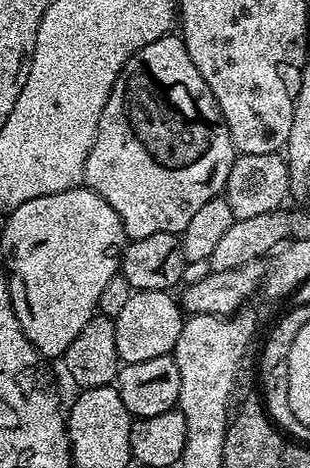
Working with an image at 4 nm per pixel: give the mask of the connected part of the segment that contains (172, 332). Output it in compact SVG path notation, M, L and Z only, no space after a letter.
M131 290L128 302L118 315L113 316L116 329L116 353L123 364L148 361L152 357L171 354L180 341L184 312L177 298L170 291Z

